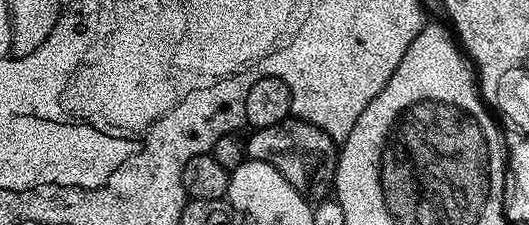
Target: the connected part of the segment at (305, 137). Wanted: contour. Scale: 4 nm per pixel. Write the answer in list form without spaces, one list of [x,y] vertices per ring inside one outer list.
[[[287,120],[273,127],[253,129],[249,134],[249,138],[246,138],[247,157],[251,161],[265,162],[278,168],[278,172],[282,172],[282,176],[286,176],[286,180],[290,180],[290,184],[294,184],[301,194],[320,200],[327,195],[324,194],[327,190],[329,193],[333,189],[338,150],[332,139],[317,126],[299,120]]]

